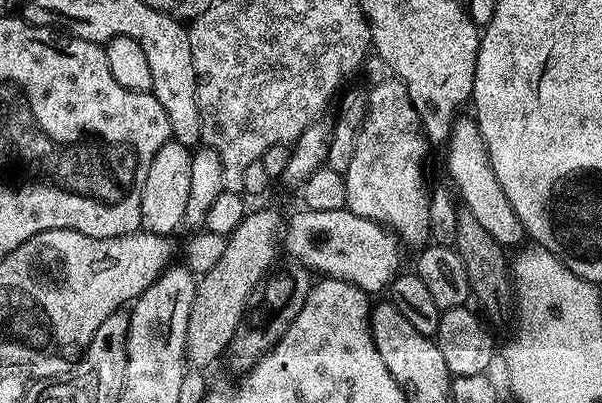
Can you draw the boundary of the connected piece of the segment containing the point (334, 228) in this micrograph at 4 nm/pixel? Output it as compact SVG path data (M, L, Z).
M299 209L288 223L286 220L281 243L287 246L288 253L295 258L292 260L306 267L308 272L320 271L318 274L328 279L356 283L368 293L379 291L382 287L384 290L400 270L400 244L396 236L382 223L357 217L346 209L329 209L329 213Z

